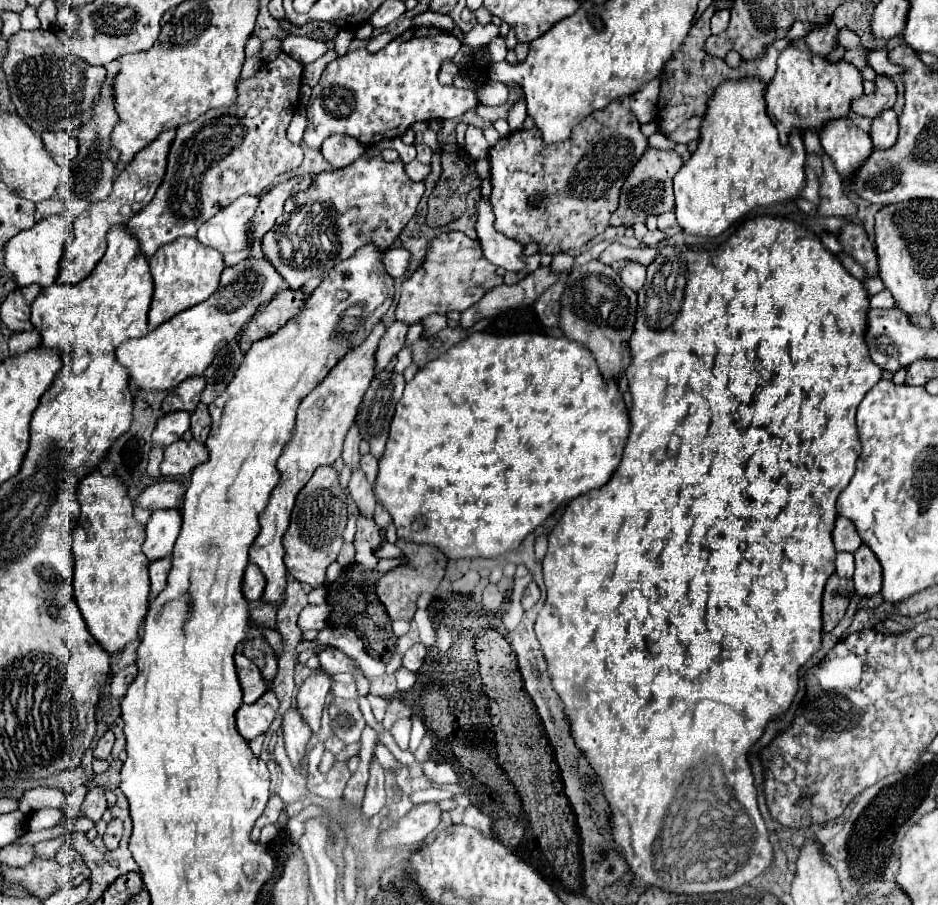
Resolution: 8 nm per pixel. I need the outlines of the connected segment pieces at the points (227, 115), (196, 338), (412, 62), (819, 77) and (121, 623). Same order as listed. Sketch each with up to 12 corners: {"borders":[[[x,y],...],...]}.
{"borders":[[[281,52],[229,108],[179,126],[127,224],[145,256],[303,160],[303,64]],[[265,258],[225,266],[211,298],[117,360],[137,388],[201,376],[281,284]],[[409,28],[323,70],[303,140],[365,146],[477,106],[443,86],[461,42]],[[789,42],[767,86],[785,144],[863,96],[859,70]],[[117,476],[79,482],[75,598],[109,654],[147,614],[145,528]]]}

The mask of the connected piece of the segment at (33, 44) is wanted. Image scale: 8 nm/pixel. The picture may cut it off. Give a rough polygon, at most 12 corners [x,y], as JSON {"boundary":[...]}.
{"boundary":[[19,30],[3,62],[33,132],[77,134],[107,74],[51,30]]}

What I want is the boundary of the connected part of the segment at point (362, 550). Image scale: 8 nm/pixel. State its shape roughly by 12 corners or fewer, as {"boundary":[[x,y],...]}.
{"boundary":[[357,516],[355,562],[381,574],[407,562],[377,558],[381,544],[375,520]]}

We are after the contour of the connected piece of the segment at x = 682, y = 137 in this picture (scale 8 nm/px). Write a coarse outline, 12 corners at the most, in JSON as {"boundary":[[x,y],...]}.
{"boundary":[[691,118],[687,124],[667,134],[677,144],[699,138],[701,118]]}

